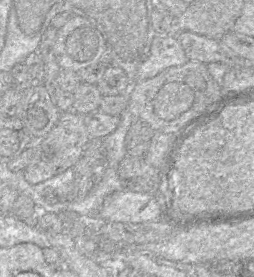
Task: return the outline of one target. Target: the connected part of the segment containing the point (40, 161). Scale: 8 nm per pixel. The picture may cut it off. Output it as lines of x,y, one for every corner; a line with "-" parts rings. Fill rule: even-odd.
73,110
62,112
59,121
42,139
36,139
33,146
33,158
24,170
24,177
30,184
44,182
69,168
79,160
85,146
90,140
83,115

